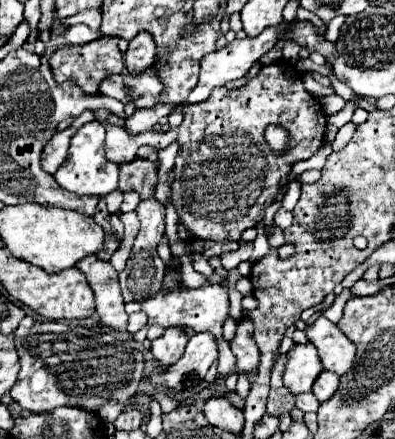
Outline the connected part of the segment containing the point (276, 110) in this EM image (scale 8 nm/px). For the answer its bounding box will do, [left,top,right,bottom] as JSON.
[105,61,327,241]

